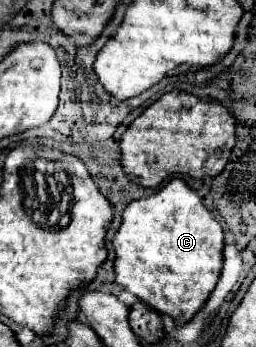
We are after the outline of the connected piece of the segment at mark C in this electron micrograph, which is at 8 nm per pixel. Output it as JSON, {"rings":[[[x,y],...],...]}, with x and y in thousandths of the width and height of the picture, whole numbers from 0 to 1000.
{"rings":[[[672,516],[641,545],[586,568],[555,568],[508,579],[477,614],[477,648],[453,666],[445,689],[445,787],[453,816],[578,867],[625,902],[672,908],[703,931],[750,925],[750,914],[797,885],[813,850],[836,839],[859,775],[867,775],[867,712],[875,712],[875,666],[867,648],[836,631],[836,620],[797,597],[789,573],[758,545],[742,545],[711,516]]]}

